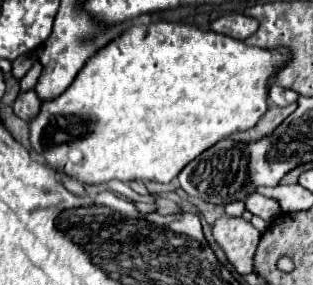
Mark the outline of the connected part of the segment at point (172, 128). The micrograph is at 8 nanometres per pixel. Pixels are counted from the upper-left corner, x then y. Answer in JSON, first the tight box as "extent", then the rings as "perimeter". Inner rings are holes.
{"extent":[31,21,291,185],"perimeter":[[[147,21],[147,23],[135,23],[131,25],[125,33],[121,33],[115,41],[111,41],[105,49],[95,53],[91,61],[87,61],[87,67],[79,71],[71,87],[59,95],[55,101],[47,101],[41,107],[41,113],[31,119],[31,145],[39,145],[39,155],[45,157],[49,165],[55,165],[57,171],[65,171],[71,177],[81,179],[83,183],[89,185],[99,185],[107,183],[111,179],[117,181],[159,181],[159,183],[171,183],[181,169],[199,157],[207,147],[213,147],[217,141],[231,137],[237,131],[247,131],[251,129],[267,111],[267,93],[269,93],[269,83],[275,77],[275,73],[291,61],[291,53],[287,49],[261,49],[261,47],[249,47],[243,41],[231,39],[221,33],[213,31],[203,31],[195,25],[184,22]]]}

